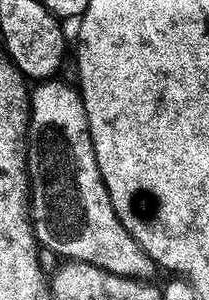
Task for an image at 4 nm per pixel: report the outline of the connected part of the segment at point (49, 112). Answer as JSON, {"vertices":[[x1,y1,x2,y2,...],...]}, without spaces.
{"vertices":[[57,79,40,81,32,89,29,98,27,167,31,189,31,219,37,243,42,248,50,248,57,257,65,260,82,260,111,274,149,280,152,272,155,272,154,262,139,246,139,242,131,238,123,222,119,222,115,206,111,206,109,191,99,174,99,162,95,158,95,146,91,142,85,104,81,101,80,91,72,83,64,84]]}

